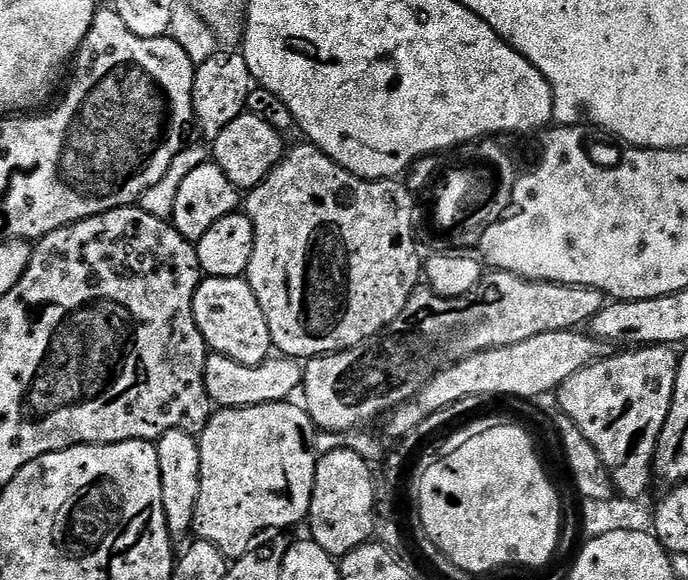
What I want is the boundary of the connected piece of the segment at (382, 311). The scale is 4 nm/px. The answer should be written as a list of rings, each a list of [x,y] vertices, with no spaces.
[[[303,142],[297,148],[289,147],[284,153],[280,165],[270,173],[256,188],[246,196],[248,208],[246,214],[254,226],[254,250],[248,263],[246,279],[254,290],[254,298],[258,298],[258,306],[262,306],[262,314],[266,314],[266,322],[270,326],[272,347],[277,353],[288,358],[311,358],[329,356],[332,352],[344,352],[348,348],[358,348],[371,336],[384,331],[406,306],[413,292],[417,291],[419,280],[422,280],[422,260],[416,253],[416,232],[412,229],[412,196],[408,188],[399,179],[363,180],[361,176],[348,172],[341,164],[336,164],[321,148],[311,142]]]

